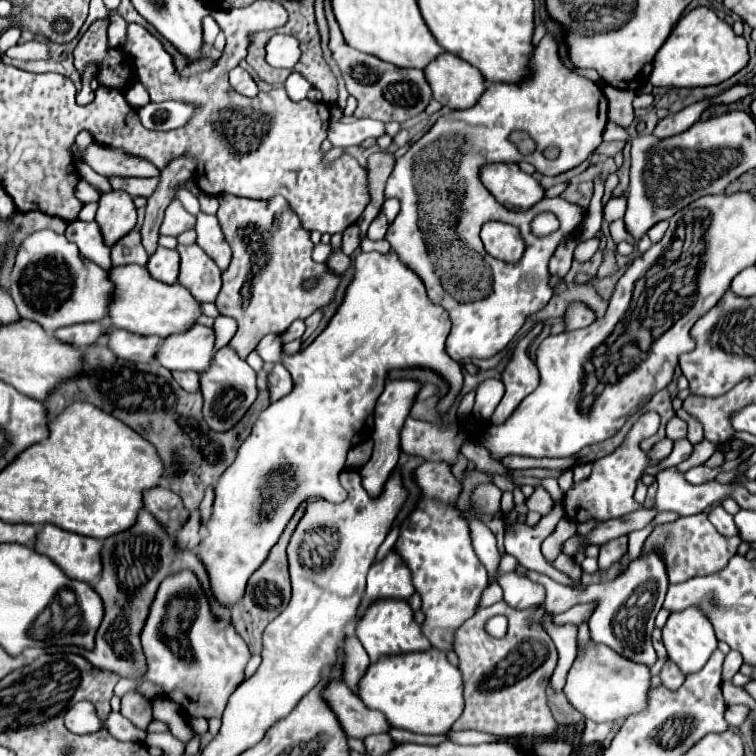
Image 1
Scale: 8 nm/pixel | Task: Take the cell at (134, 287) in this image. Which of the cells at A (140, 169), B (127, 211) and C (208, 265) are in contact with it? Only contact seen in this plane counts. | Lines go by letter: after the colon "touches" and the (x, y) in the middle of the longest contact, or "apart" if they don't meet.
A: apart
B: apart
C: touches (190, 292)

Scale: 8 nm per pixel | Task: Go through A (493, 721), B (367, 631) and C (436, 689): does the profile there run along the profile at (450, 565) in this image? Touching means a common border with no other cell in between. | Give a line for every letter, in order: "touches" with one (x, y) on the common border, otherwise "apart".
A: touches (460, 627)
B: touches (424, 635)
C: touches (438, 648)

